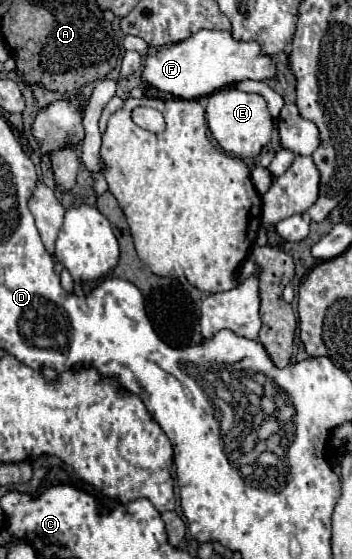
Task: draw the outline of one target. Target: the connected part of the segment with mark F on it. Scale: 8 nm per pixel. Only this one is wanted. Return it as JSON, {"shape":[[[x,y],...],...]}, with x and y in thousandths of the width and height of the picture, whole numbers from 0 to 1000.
{"shape":[[[574,52],[545,66],[466,81],[409,106],[403,145],[426,148],[432,156],[489,166],[511,177],[568,177],[585,174],[631,156],[653,156],[693,141],[744,145],[778,134],[778,113],[767,102],[739,98],[739,84],[727,73],[688,77],[665,73],[653,55],[591,55]]]}

